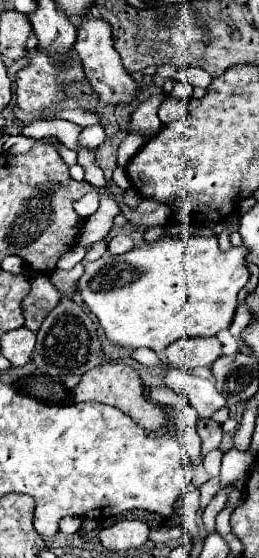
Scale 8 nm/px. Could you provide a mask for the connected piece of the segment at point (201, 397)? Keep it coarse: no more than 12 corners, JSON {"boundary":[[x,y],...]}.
{"boundary":[[168,368],[168,388],[188,398],[202,418],[226,406],[214,380]]}

